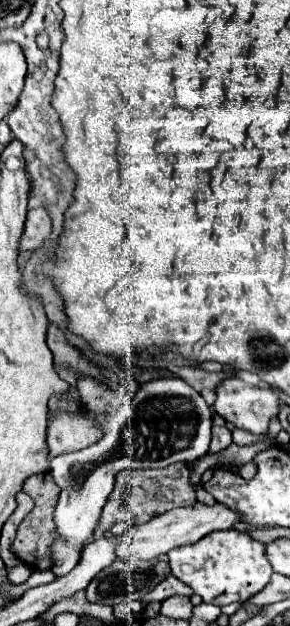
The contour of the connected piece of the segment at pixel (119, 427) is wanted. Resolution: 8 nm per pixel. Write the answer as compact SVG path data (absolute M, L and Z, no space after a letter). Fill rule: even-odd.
M176 375L160 377L142 383L130 401L106 417L102 439L82 451L54 457L50 461L50 475L62 493L54 509L56 539L50 545L50 571L56 577L64 577L78 565L82 549L94 535L102 507L112 493L114 477L120 471L130 467L162 469L176 461L192 463L208 453L210 427L212 415L202 395Z

